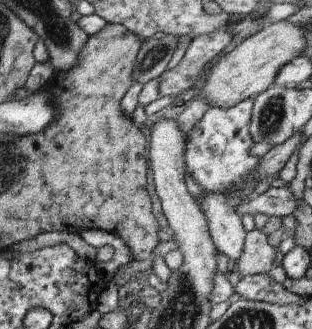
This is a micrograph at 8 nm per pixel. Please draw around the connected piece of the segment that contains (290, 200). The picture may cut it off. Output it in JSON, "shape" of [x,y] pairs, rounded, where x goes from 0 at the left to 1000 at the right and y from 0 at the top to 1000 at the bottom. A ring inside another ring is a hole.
{"shape":[[[923,568],[856,571],[837,593],[795,605],[769,620],[756,641],[776,657],[785,647],[849,647],[853,653],[929,653],[949,629],[949,611]]]}

